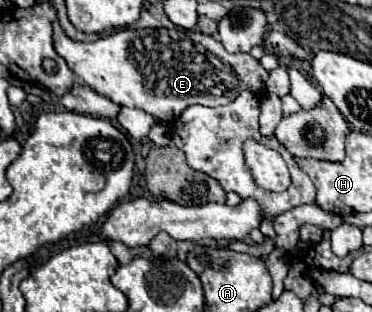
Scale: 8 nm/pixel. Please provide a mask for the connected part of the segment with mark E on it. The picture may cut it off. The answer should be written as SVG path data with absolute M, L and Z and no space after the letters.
M54 22L54 46L56 52L66 60L68 68L82 78L98 94L110 98L112 102L128 108L140 108L160 120L172 122L176 120L188 106L224 106L236 100L236 96L244 90L250 90L256 96L266 92L268 72L260 66L256 58L250 54L230 54L224 46L202 32L196 30L168 30L168 28L146 28L146 30L118 30L110 36L104 36L96 42L74 42L70 40L58 22Z

